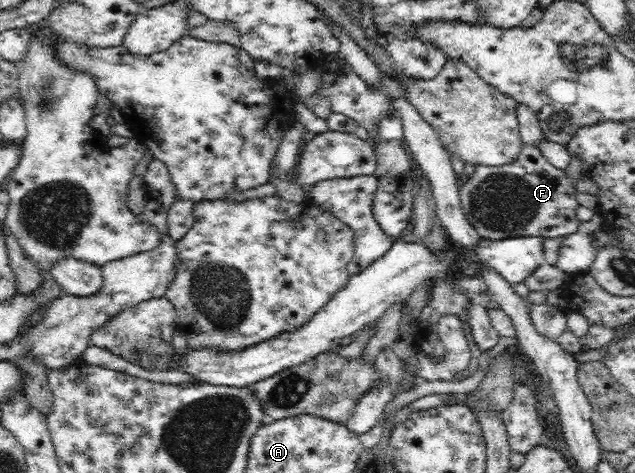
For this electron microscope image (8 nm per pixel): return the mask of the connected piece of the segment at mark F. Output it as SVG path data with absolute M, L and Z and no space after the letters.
M533 144L523 145L521 152L513 162L503 166L475 165L473 174L467 176L460 188L462 209L482 238L501 240L517 236L542 236L543 238L567 238L578 231L580 220L577 217L577 188L575 179L567 171L558 169L543 156Z

